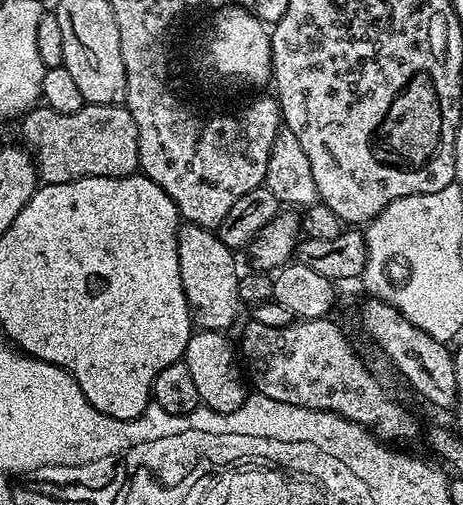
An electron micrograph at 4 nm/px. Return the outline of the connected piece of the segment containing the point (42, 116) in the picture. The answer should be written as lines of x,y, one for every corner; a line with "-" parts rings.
85,104
82,110
74,110
74,114
58,114
46,106
37,106
30,112
24,113
20,124
20,136
29,152
32,154
36,165
36,175
44,184
61,184
62,182
74,182
91,176
130,176
139,169
140,159
138,158
138,126
134,126
134,118
130,110
124,104

